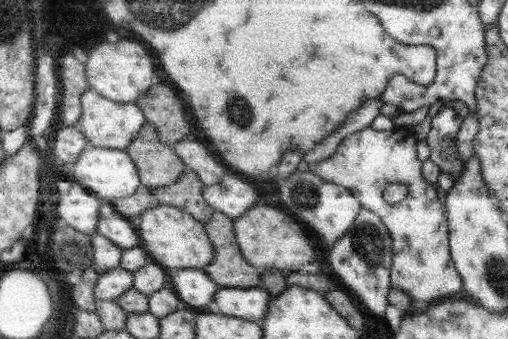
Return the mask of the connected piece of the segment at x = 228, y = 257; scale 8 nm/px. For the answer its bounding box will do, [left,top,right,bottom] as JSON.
[202,211,262,287]

